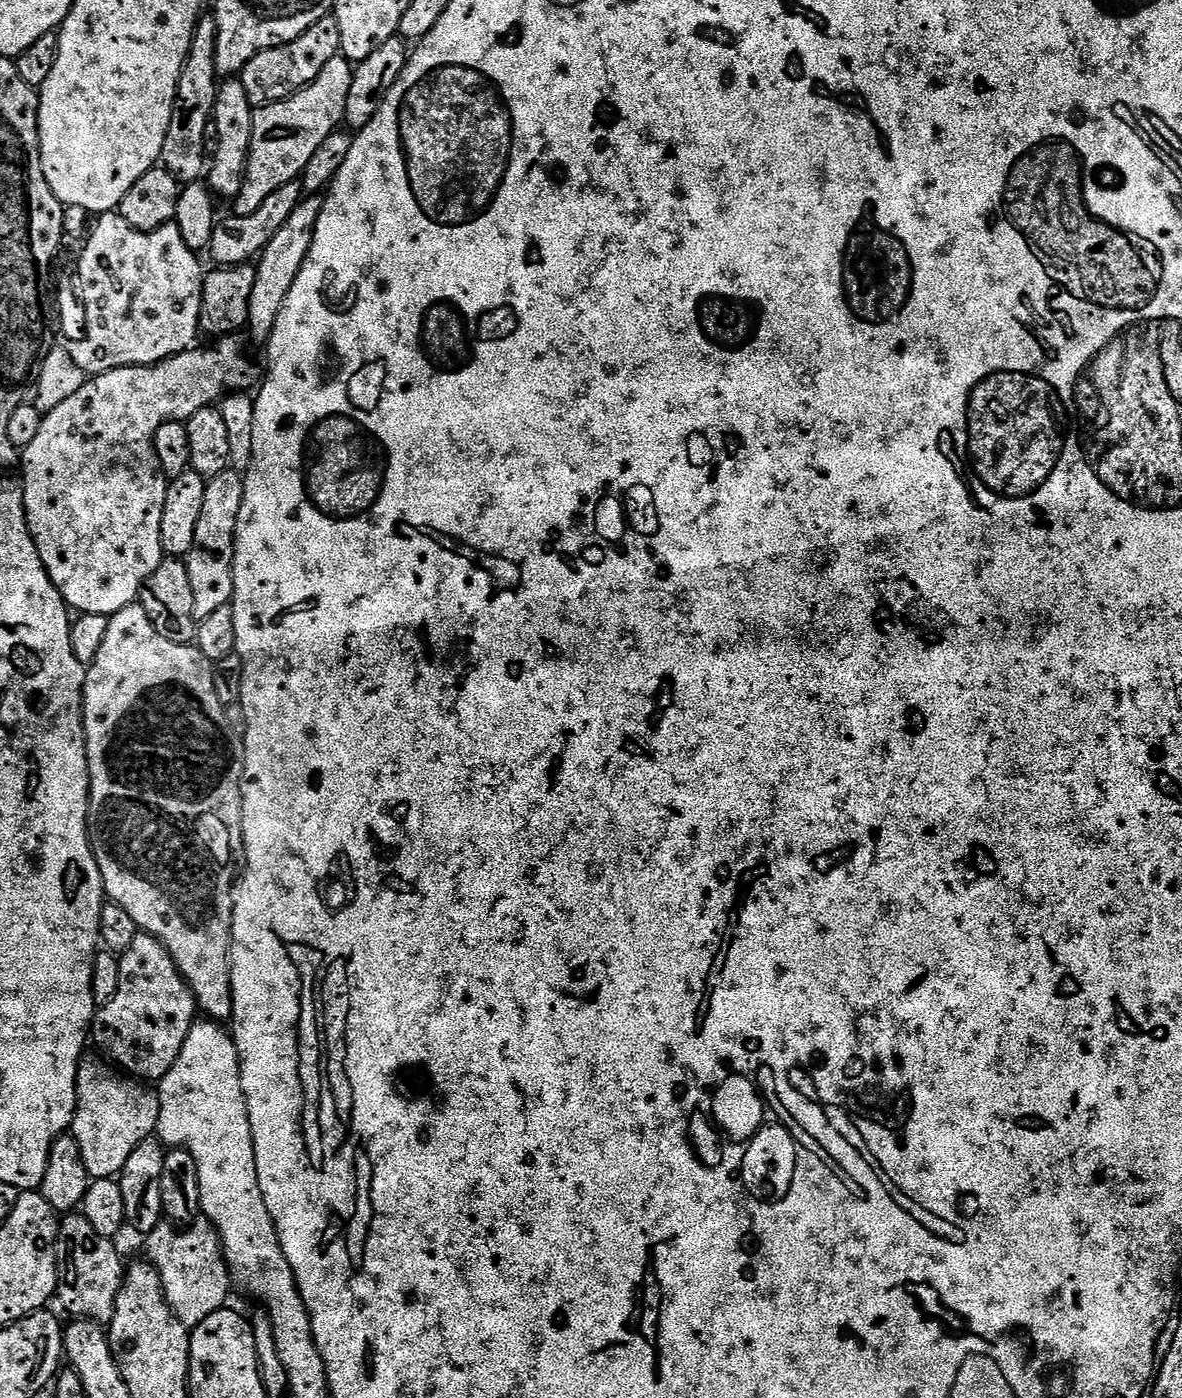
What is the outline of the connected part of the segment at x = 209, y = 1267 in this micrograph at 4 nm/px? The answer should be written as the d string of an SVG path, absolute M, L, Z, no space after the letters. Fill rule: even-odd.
M161 1222L153 1232L147 1233L148 1263L155 1266L162 1278L162 1290L170 1310L189 1330L197 1328L210 1314L229 1303L228 1291L233 1291L232 1275L224 1257L224 1246L216 1229L207 1222L177 1227Z

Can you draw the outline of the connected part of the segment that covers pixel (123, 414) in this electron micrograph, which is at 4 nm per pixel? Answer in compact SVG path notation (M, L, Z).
M235 335L225 336L217 339L213 348L200 349L200 346L193 347L186 352L179 352L178 355L163 360L155 366L142 368L115 368L101 376L92 376L78 394L66 398L62 406L54 406L43 417L41 429L34 437L34 442L22 450L22 468L24 464L24 476L22 475L22 487L24 489L24 505L26 506L26 518L28 529L34 538L34 546L38 546L38 554L42 558L42 566L48 571L48 577L54 582L56 589L60 591L60 597L70 607L77 607L85 614L102 614L110 617L118 610L137 603L140 599L140 591L144 584L158 570L158 566L166 558L162 546L162 510L166 506L166 494L170 483L165 476L162 466L158 462L158 454L154 450L154 434L158 434L158 426L162 426L171 420L186 422L198 410L211 408L225 395L226 390L248 390L252 384L252 368L248 365L246 357L240 353L240 344L236 341Z

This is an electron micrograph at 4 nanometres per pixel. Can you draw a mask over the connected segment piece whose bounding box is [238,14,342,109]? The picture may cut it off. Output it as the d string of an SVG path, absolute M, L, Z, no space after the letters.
M333 14L314 22L314 26L310 26L310 30L306 30L298 38L282 46L262 50L257 56L250 58L250 62L246 62L246 66L238 73L238 78L246 90L246 98L250 98L253 109L290 98L298 90L310 86L310 82L314 82L314 78L322 74L326 62L341 55L341 42L338 18Z

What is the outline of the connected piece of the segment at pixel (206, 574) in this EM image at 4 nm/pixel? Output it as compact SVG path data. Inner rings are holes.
M229 470L206 481L206 499L202 502L202 518L194 532L194 546L188 551L186 563L194 590L194 614L197 621L222 610L232 603L238 514L244 501L244 476Z

